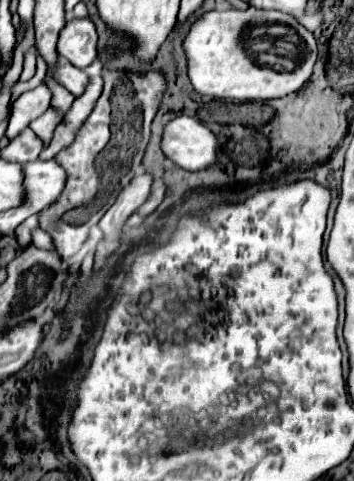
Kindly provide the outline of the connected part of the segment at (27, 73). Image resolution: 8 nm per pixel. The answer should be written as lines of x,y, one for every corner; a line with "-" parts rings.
26,51
24,53
24,65
22,65
22,73
20,73
20,81
28,81
32,79
36,73
36,57
34,57
34,51

